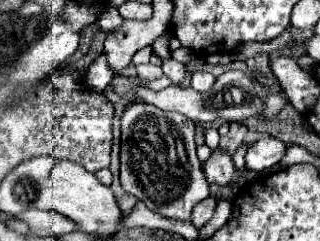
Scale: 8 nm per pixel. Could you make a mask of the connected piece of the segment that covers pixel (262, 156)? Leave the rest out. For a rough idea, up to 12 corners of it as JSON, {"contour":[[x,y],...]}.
{"contour":[[267,136],[247,150],[247,168],[263,172],[277,166],[285,142]]}

